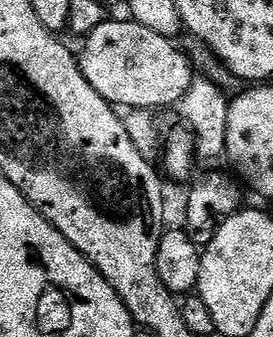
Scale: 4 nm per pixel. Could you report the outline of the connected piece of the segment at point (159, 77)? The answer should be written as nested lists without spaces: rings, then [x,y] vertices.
[[[110,18],[99,29],[84,36],[85,48],[79,51],[81,71],[91,89],[121,109],[176,108],[191,89],[195,78],[189,59],[174,40],[163,37],[143,25]]]

